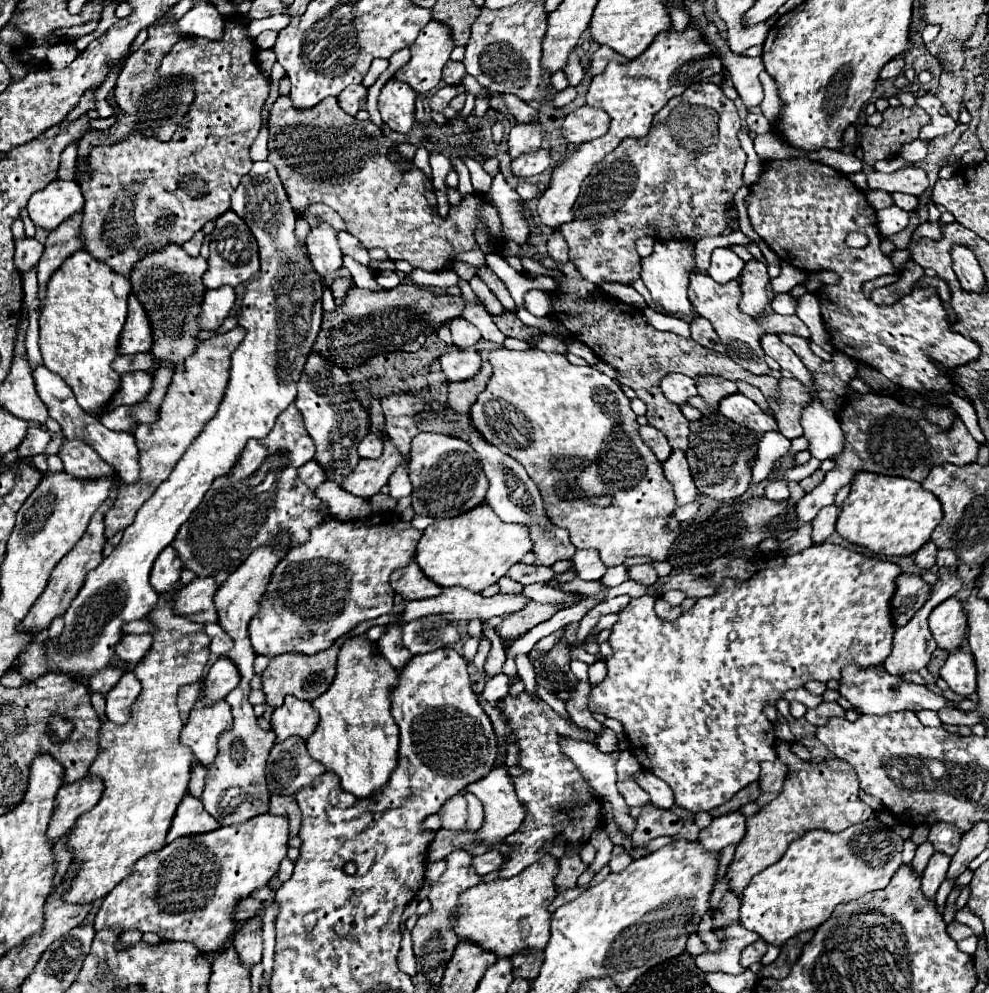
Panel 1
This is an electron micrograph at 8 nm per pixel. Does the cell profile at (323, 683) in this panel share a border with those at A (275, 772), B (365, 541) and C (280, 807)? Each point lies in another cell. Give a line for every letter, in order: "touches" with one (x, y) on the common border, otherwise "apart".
A: apart
B: touches (303, 653)
C: apart

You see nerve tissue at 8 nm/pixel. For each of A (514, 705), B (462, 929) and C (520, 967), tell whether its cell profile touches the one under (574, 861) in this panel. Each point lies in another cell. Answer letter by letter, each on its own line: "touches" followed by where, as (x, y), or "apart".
A: touches (565, 847)
B: touches (555, 875)
C: apart

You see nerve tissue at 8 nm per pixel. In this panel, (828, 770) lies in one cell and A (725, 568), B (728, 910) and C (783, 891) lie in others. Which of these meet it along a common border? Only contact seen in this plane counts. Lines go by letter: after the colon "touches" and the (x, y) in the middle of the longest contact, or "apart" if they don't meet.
A: touches (775, 750)
B: touches (734, 891)
C: touches (797, 838)

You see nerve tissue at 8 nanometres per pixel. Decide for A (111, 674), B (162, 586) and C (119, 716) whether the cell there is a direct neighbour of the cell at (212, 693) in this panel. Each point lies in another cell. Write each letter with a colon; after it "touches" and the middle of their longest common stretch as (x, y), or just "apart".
A: apart
B: apart
C: apart

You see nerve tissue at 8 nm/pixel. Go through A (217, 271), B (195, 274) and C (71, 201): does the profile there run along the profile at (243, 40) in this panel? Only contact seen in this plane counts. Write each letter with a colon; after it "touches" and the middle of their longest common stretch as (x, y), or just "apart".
A: touches (220, 214)
B: touches (151, 254)
C: touches (81, 193)

